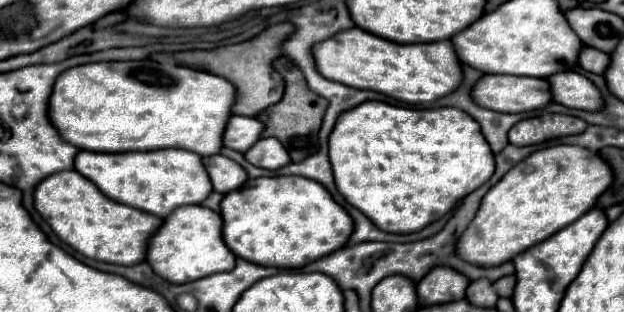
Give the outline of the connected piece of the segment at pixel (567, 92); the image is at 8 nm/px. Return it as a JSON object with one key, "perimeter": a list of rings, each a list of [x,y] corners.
{"perimeter":[[[575,71],[557,73],[547,79],[551,85],[553,101],[581,111],[601,111],[605,101],[599,89],[583,75]]]}

